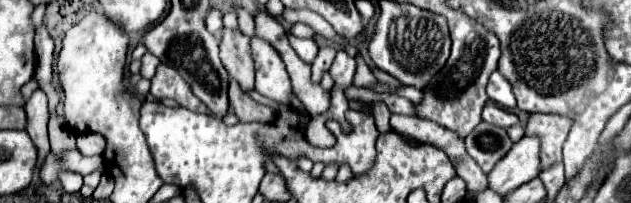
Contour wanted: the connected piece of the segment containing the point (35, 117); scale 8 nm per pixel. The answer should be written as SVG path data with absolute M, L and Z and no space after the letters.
M36 90L26 106L24 106L26 114L28 114L28 132L32 136L32 142L36 144L38 150L38 162L44 162L50 144L48 144L48 132L46 132L46 124L48 124L48 98L44 94L44 90Z

